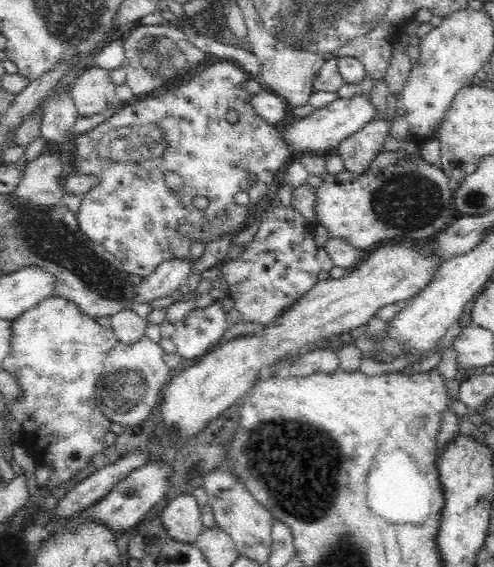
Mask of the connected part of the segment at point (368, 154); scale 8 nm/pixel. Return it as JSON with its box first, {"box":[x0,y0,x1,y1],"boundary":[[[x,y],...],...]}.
{"box":[338,94,401,174],"boundary":[[[389,94],[386,109],[386,112],[389,115],[387,120],[371,120],[367,122],[361,130],[357,130],[355,134],[349,134],[345,140],[341,140],[338,144],[338,155],[343,159],[345,168],[349,172],[352,172],[353,174],[361,174],[361,172],[365,172],[369,166],[369,162],[371,162],[371,160],[379,154],[379,151],[382,150],[385,139],[389,135],[390,124],[395,118],[398,118],[400,114],[401,107],[399,103],[400,101],[395,95]]]}

